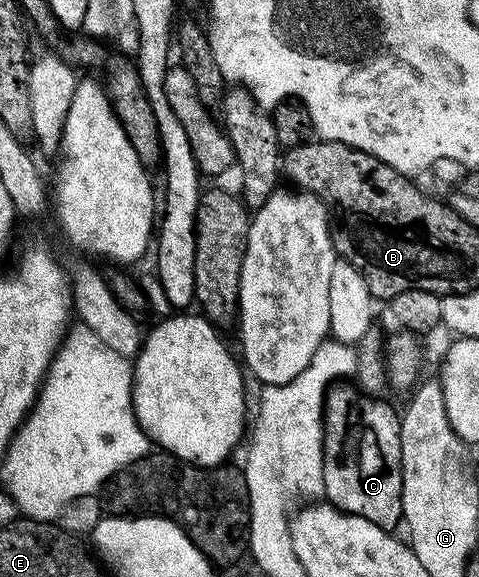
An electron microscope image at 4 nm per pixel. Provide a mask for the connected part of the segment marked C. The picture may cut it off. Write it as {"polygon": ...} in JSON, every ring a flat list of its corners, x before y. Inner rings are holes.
{"polygon":[[341,386,329,391,324,409,324,490,327,503,392,530,402,520,400,416,384,400,348,396]]}

